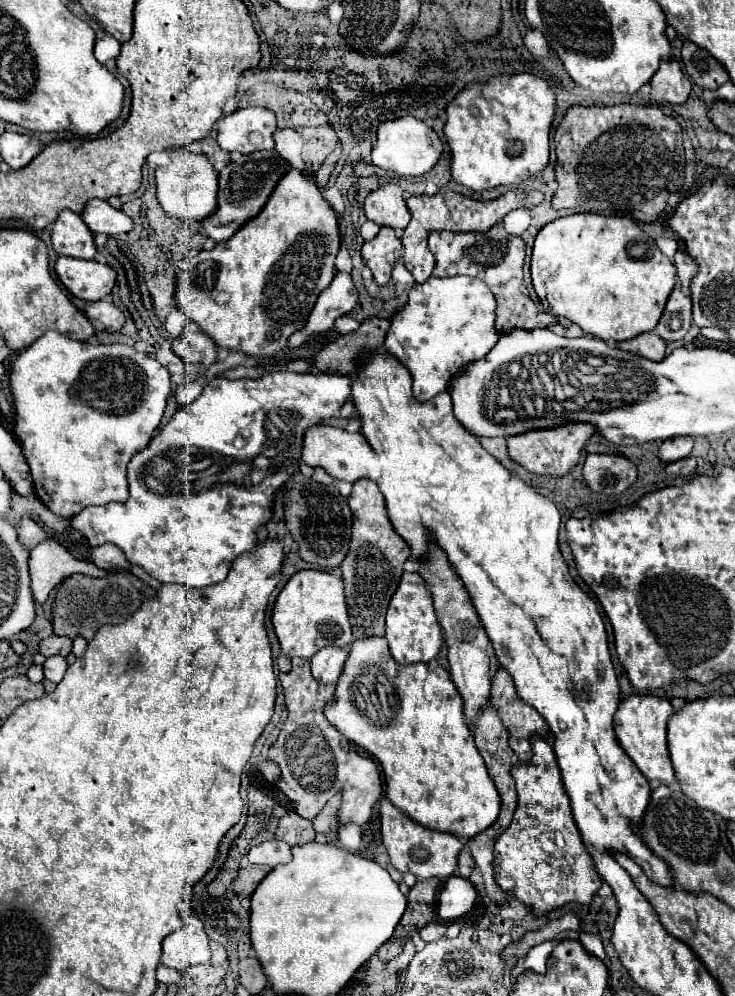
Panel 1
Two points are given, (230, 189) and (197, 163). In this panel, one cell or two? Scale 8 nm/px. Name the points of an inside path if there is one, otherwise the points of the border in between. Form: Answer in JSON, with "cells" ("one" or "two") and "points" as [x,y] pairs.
{"cells":"two","points":[[200,222],[204,219],[207,219],[216,210],[217,194],[219,191],[220,184],[219,173]]}

